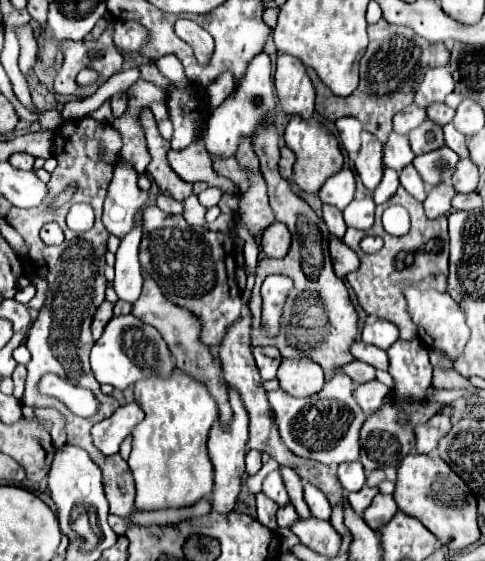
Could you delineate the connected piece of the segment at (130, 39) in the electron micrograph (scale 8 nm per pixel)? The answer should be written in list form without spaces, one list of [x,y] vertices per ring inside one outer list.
[[[115,22],[113,26],[113,44],[123,52],[137,52],[145,40],[147,32],[139,22]]]

